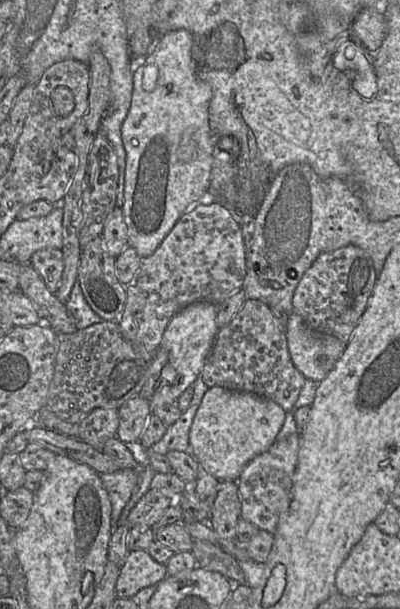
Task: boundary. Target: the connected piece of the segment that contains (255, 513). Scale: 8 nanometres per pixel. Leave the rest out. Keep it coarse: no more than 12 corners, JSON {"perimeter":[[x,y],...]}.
{"perimeter":[[300,433],[237,480],[241,518],[271,534],[290,503]]}

